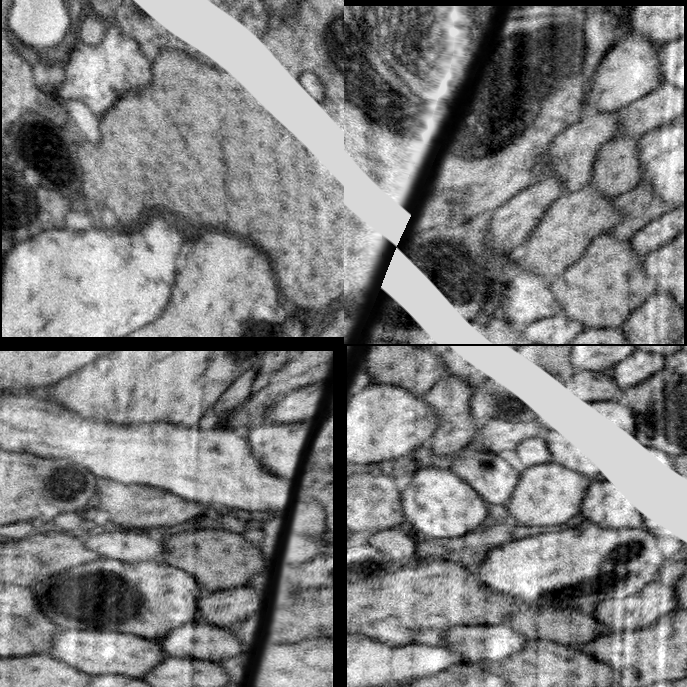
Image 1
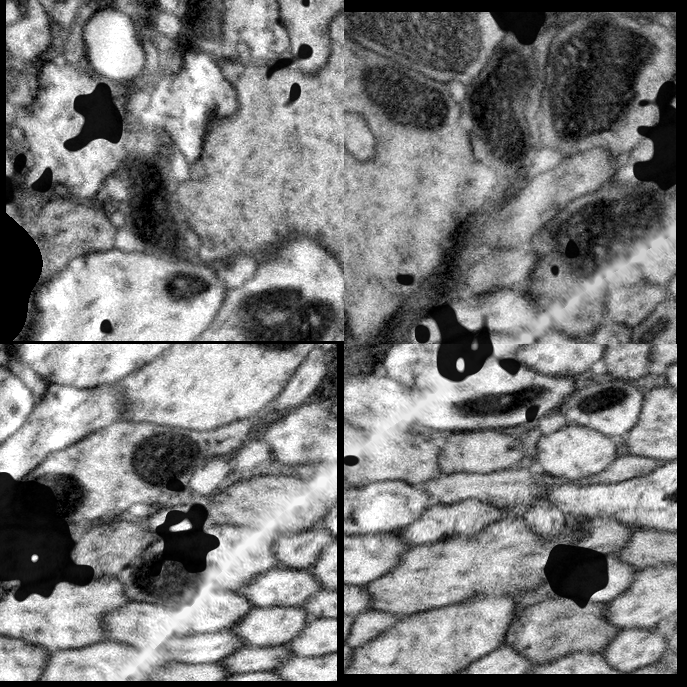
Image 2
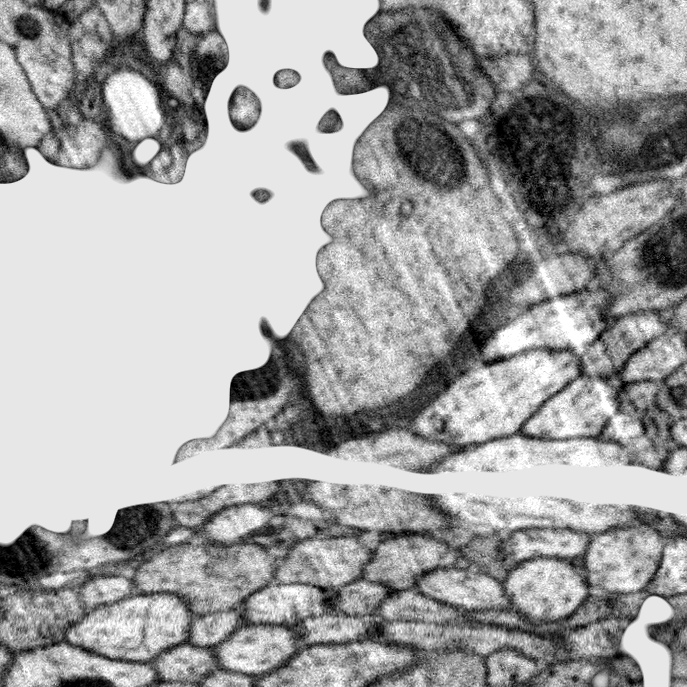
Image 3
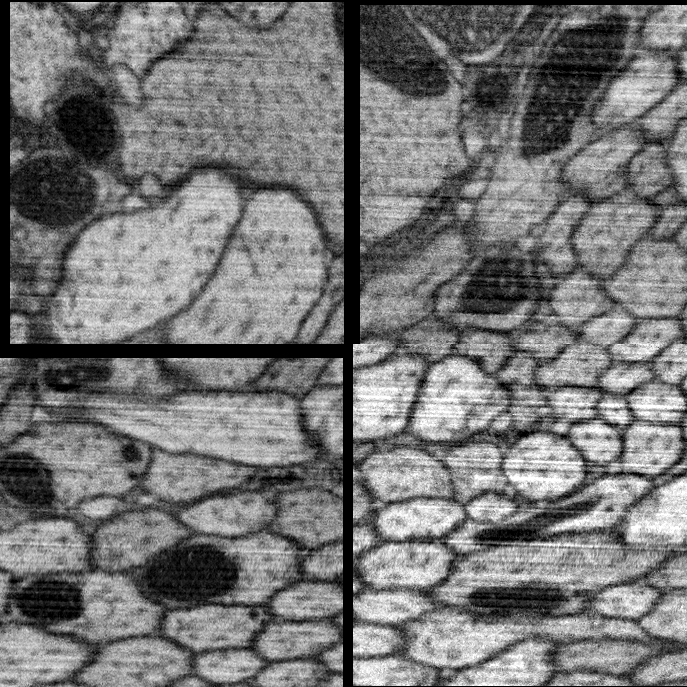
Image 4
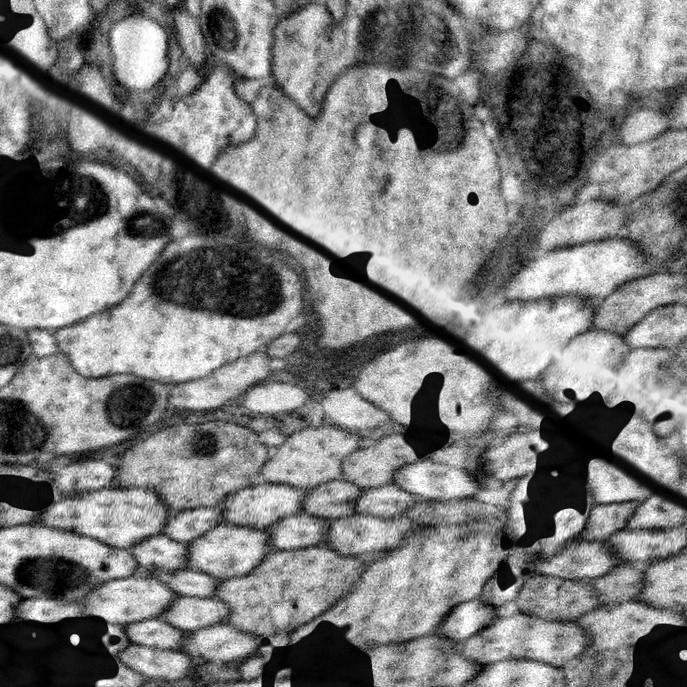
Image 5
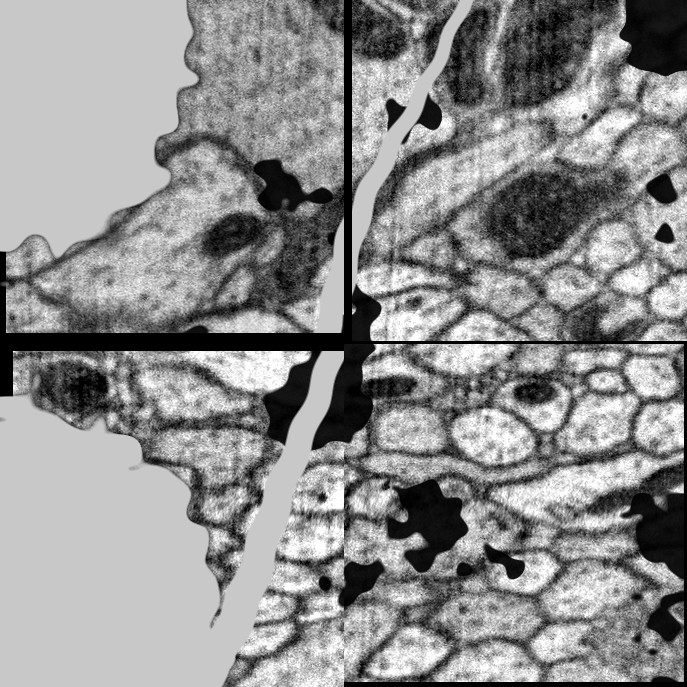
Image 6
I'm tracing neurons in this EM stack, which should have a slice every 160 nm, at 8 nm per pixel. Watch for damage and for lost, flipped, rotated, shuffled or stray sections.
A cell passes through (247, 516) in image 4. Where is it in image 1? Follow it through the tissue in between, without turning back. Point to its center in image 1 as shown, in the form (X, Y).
(120, 546)

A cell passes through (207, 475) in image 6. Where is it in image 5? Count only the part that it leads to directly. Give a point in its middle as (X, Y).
(192, 467)

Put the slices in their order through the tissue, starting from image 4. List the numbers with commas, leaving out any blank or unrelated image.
4, 1, 6, 2, 3, 5

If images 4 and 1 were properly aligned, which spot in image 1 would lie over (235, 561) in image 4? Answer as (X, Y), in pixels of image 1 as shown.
(165, 595)

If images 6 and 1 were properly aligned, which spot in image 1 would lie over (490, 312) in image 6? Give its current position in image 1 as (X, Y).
(418, 378)

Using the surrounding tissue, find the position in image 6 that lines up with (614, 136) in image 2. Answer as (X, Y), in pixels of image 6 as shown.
(582, 99)

